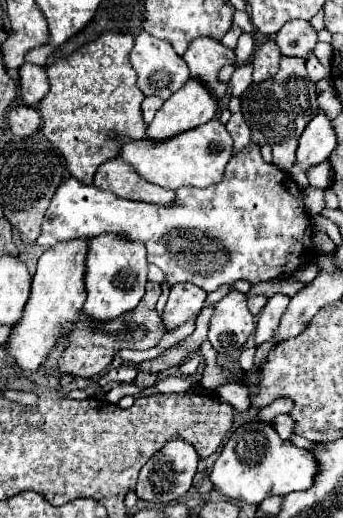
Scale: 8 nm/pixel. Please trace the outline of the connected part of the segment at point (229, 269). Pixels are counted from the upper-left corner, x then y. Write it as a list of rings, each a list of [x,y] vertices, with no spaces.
[[[251,142],[247,148],[243,148],[241,152],[237,152],[237,154],[229,160],[227,172],[225,172],[225,176],[223,176],[223,180],[221,180],[219,184],[209,186],[209,188],[203,188],[203,190],[201,190],[201,188],[179,188],[179,190],[177,190],[177,200],[175,200],[175,204],[171,204],[171,206],[157,206],[157,204],[147,204],[147,202],[123,200],[123,198],[117,198],[117,196],[111,194],[111,192],[103,192],[101,188],[93,188],[93,184],[89,186],[89,184],[83,184],[83,182],[79,182],[79,180],[73,180],[73,176],[69,176],[69,178],[63,180],[63,184],[59,184],[55,196],[51,198],[51,204],[49,204],[49,208],[47,208],[47,212],[45,212],[45,218],[43,218],[41,236],[39,236],[37,244],[49,248],[49,246],[55,246],[57,242],[67,242],[67,240],[75,240],[75,238],[95,238],[95,236],[99,236],[99,234],[103,234],[103,232],[115,232],[115,234],[125,236],[125,238],[129,238],[129,240],[139,240],[139,242],[143,242],[145,248],[147,248],[149,264],[159,266],[159,268],[165,272],[169,284],[191,282],[191,284],[203,288],[205,292],[213,292],[213,290],[217,290],[217,288],[223,286],[223,284],[235,284],[237,280],[247,280],[249,284],[259,284],[259,282],[269,282],[269,280],[285,278],[285,276],[293,274],[299,266],[307,264],[307,260],[311,262],[313,256],[315,256],[315,248],[313,248],[313,242],[311,242],[311,238],[313,238],[313,226],[311,226],[311,218],[309,218],[307,210],[303,208],[303,192],[301,192],[301,188],[291,180],[291,176],[289,176],[287,172],[279,170],[279,168],[273,166],[273,164],[267,164],[267,162],[261,158],[259,146],[257,146],[255,142]]]

